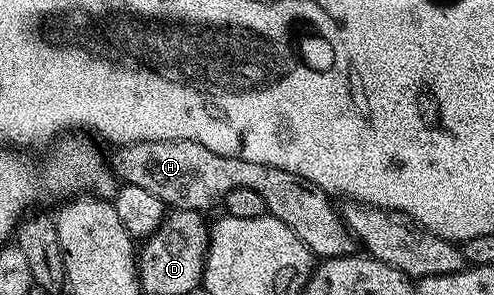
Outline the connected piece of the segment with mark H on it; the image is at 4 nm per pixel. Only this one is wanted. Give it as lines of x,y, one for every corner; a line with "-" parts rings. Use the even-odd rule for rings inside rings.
144,140
141,142
134,142
128,146
120,146
114,151
115,155
110,155
109,165
118,181
120,183
126,184
128,186
136,186
137,188
145,188
149,192
153,192
153,196
157,196
157,200
163,202
164,207
174,208
177,210
198,210
200,212
207,212
207,209
211,205
222,203
224,196
229,192
233,192
233,188
253,188
253,192
258,192
261,196
261,200
265,200
267,205
267,213
271,215
272,218
281,220
281,224
289,224
289,228
293,228
293,232
298,236
304,244
306,244
312,254
315,255
316,259
326,260
329,258
345,258
354,255
357,250
357,243
355,241
355,235
351,233
343,224
343,219
341,217
340,211
331,204
332,199
323,190
319,190
315,187
313,183
309,180
305,180
301,176
293,176
293,172
285,172
281,168
273,168
272,166
266,166
265,164
253,164
252,162
245,162
242,158
234,158
233,155
221,156
220,154
214,154
209,152
209,148
204,148
202,144
193,144
193,140
157,140
152,142
150,140

